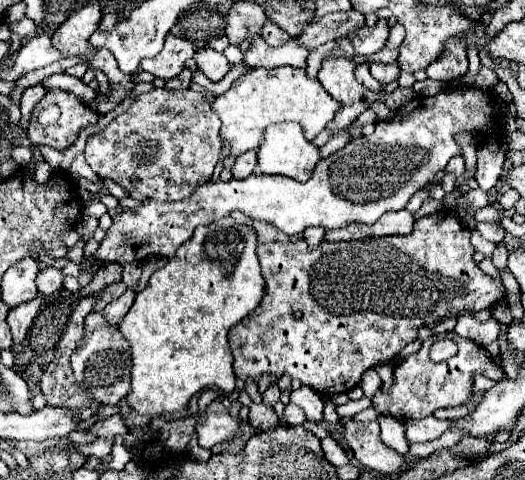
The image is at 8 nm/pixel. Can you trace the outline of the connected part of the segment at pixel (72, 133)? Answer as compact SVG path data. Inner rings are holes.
M52 89L36 103L32 111L28 139L32 141L34 147L46 145L46 147L64 151L78 139L78 133L82 129L96 127L96 125L98 125L98 113L92 111L90 105L86 105L74 93ZM48 105L56 105L60 109L60 119L52 125L42 125L38 123L38 117L40 117L40 111L46 109Z

